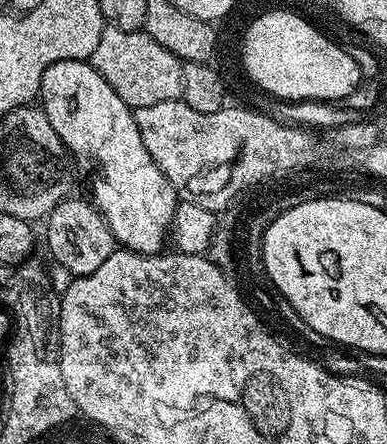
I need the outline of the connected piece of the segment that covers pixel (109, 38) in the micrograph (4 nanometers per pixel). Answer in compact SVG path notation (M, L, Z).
M107 24L100 35L100 43L96 43L96 51L92 51L89 62L104 79L104 83L108 83L108 87L112 87L112 91L116 91L116 95L120 95L120 99L124 99L124 103L129 105L131 110L181 98L183 61L172 55L172 51L160 47L160 43L156 43L156 39L152 39L145 31L124 31L120 27Z

